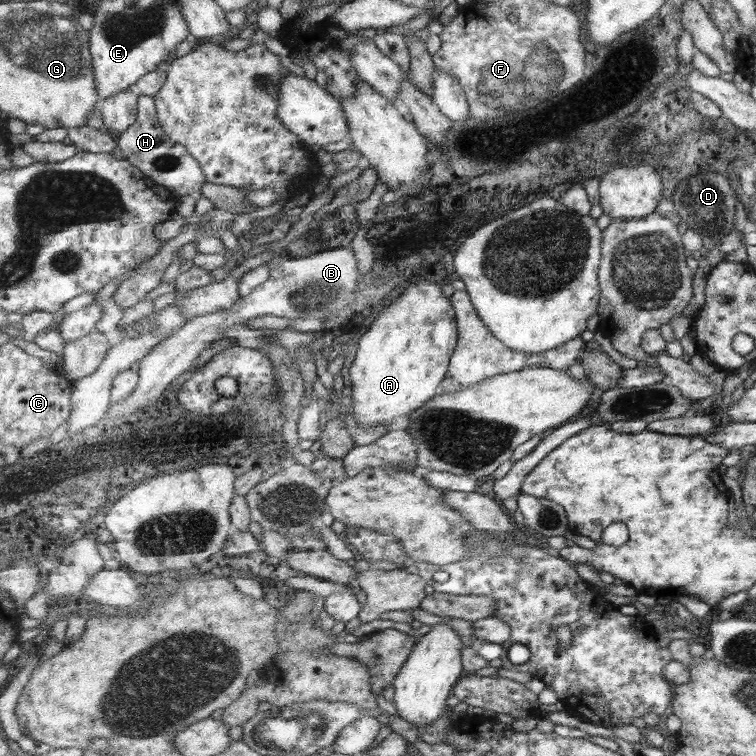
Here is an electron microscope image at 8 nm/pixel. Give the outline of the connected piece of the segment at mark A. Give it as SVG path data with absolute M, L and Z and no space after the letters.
M419 280L411 284L402 295L385 307L374 319L368 330L358 340L356 358L350 367L353 413L361 427L369 429L379 425L392 426L397 417L425 406L437 395L445 392L443 384L448 376L450 362L456 352L459 329L457 315L451 298L443 294L443 288L433 280Z

